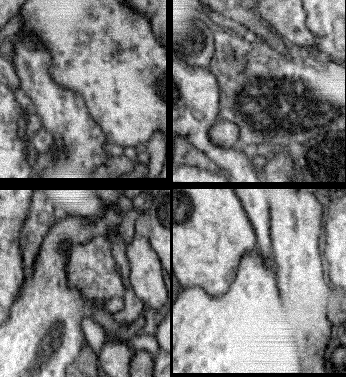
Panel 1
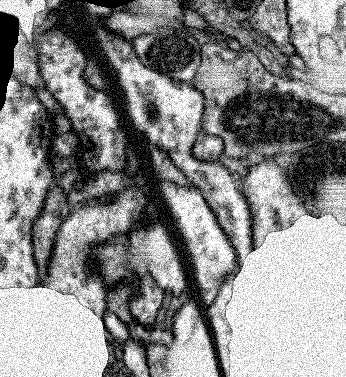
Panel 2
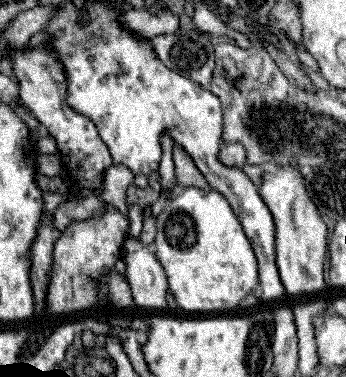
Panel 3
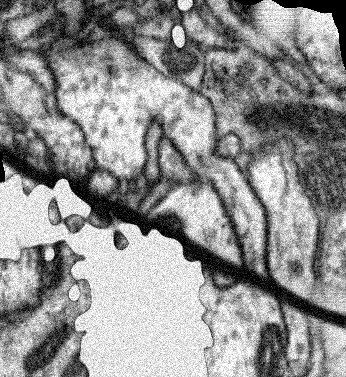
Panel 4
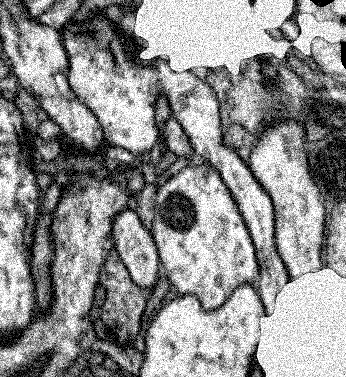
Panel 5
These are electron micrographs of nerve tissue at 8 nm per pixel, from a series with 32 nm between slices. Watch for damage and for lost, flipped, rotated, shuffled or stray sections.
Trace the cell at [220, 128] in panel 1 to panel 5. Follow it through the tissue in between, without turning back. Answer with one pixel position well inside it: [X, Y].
[235, 136]

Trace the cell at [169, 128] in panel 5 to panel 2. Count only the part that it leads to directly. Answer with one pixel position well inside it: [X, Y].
[163, 169]

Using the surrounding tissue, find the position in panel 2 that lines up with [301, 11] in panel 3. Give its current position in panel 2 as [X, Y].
[286, 12]

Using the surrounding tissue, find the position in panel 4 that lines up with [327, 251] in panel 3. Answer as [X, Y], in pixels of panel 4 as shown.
[318, 245]

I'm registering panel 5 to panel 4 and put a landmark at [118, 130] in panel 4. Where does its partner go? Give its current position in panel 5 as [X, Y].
[129, 111]

